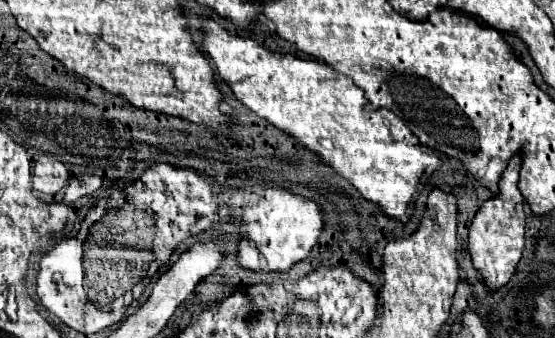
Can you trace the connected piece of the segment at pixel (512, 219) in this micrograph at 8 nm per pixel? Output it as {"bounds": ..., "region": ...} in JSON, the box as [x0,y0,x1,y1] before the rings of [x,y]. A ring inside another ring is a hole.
{"bounds":[468,195,524,293],"region":[[[500,195],[484,201],[470,225],[468,251],[472,255],[474,269],[482,275],[484,287],[490,293],[498,291],[512,279],[512,275],[516,273],[518,261],[522,259],[522,251],[524,251],[524,209],[522,205],[514,207],[512,203],[510,207],[504,207],[504,205],[506,203],[502,201]]]}

